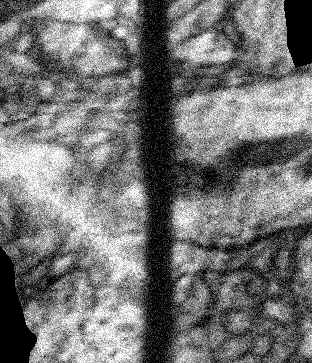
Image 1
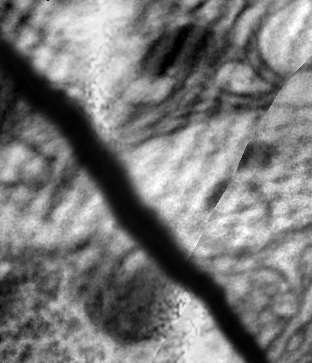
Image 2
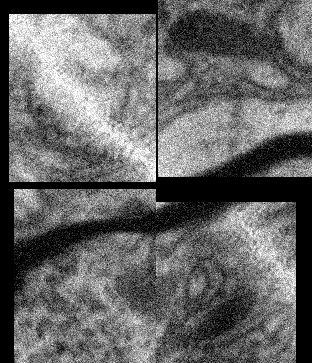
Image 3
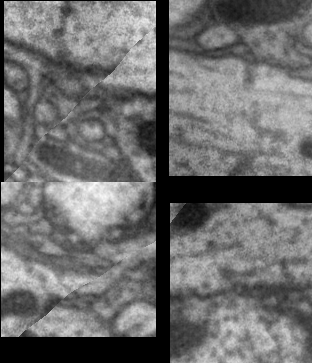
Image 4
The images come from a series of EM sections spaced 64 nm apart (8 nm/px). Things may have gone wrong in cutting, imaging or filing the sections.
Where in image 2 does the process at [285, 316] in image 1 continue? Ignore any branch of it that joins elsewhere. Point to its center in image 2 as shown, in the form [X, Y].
[286, 305]

